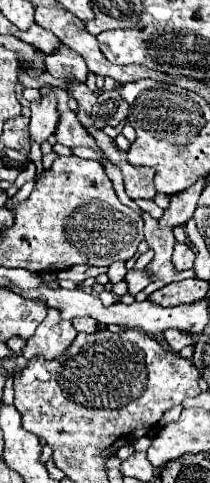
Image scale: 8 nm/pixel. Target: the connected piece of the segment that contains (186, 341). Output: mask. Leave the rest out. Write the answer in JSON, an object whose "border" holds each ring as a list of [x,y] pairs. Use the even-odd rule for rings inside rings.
{"border":[[[167,330],[165,332],[165,340],[167,340],[167,344],[169,344],[169,348],[173,352],[179,352],[181,348],[185,348],[185,346],[189,346],[193,342],[191,336],[185,334],[185,332],[181,332],[181,330]]]}

